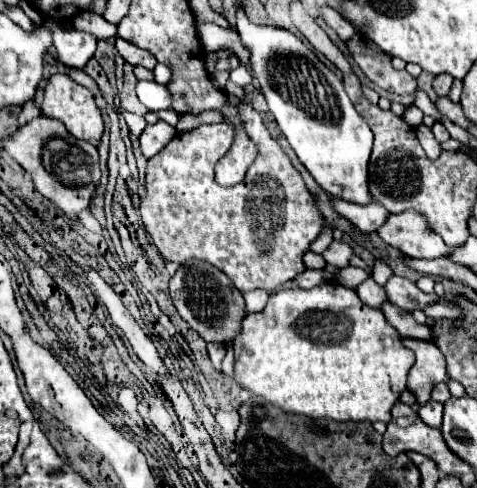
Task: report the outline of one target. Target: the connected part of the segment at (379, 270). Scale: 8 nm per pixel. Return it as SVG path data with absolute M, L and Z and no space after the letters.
M384 261L374 262L372 277L379 285L384 286L392 275L393 271Z

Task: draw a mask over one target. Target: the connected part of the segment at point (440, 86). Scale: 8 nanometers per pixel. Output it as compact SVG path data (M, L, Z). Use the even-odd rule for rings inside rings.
M445 73L437 75L435 81L433 81L433 89L435 89L437 95L447 95L449 89L451 89L451 85L453 85L453 77L445 75Z

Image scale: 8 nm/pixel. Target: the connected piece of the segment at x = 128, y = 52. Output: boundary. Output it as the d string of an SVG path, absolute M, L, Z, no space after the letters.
M117 37L117 51L119 51L119 55L121 55L129 65L141 65L141 67L151 69L151 71L153 71L155 65L157 65L157 59L153 59L153 55L151 55L149 51L143 51L143 49L127 43L127 41L121 39L121 37Z

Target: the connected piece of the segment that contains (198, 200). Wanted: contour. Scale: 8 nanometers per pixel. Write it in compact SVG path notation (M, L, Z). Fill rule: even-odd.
M239 105L245 131L255 141L259 155L249 167L245 179L235 187L221 187L213 179L213 167L221 155L229 151L233 143L235 129L227 121L201 125L187 133L177 133L155 157L147 161L145 171L145 197L141 199L141 219L149 231L155 247L167 261L185 263L185 259L201 259L217 269L221 269L235 287L245 293L253 289L265 289L267 293L277 291L277 287L293 281L307 267L303 265L303 255L309 245L319 237L323 219L315 207L315 201L305 187L299 171L293 167L289 157L283 153L281 145L269 135L261 115L251 105Z

